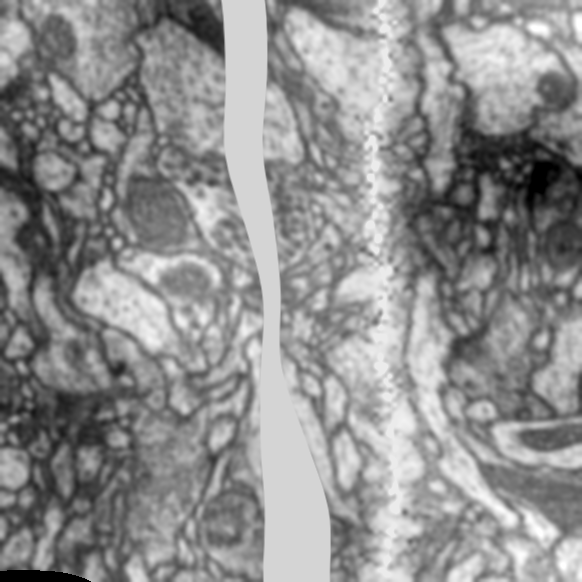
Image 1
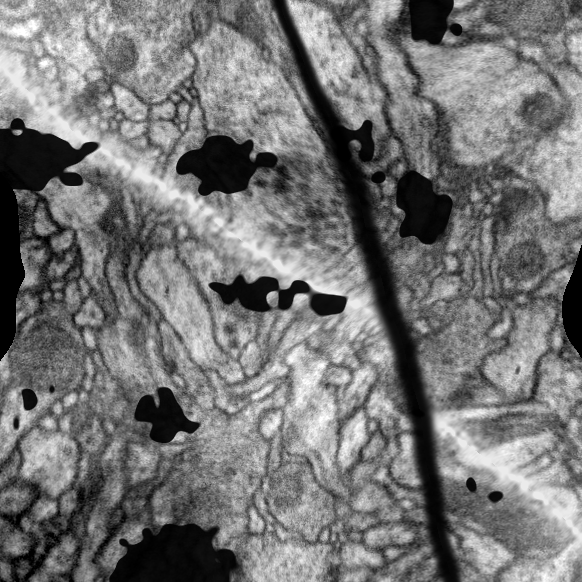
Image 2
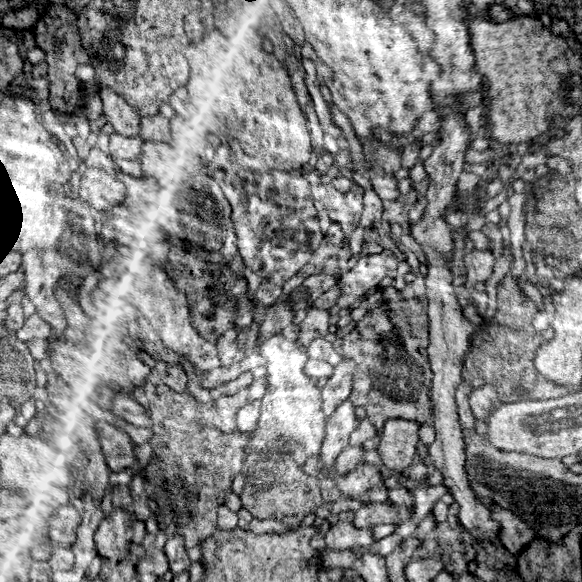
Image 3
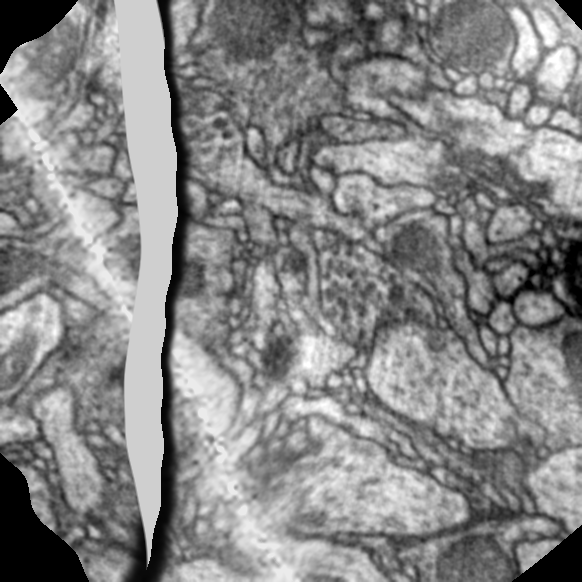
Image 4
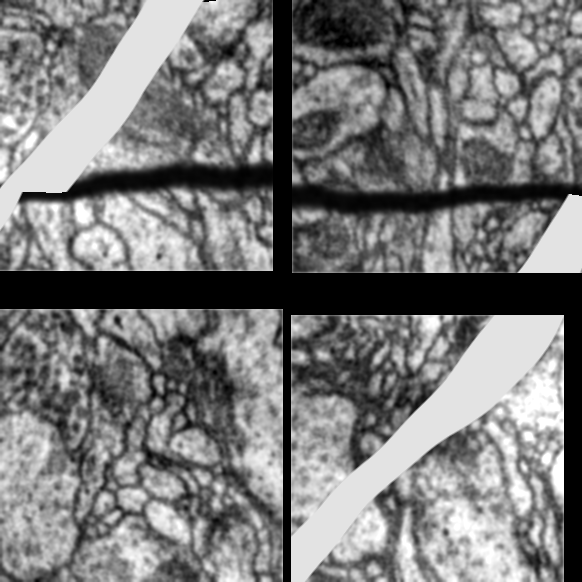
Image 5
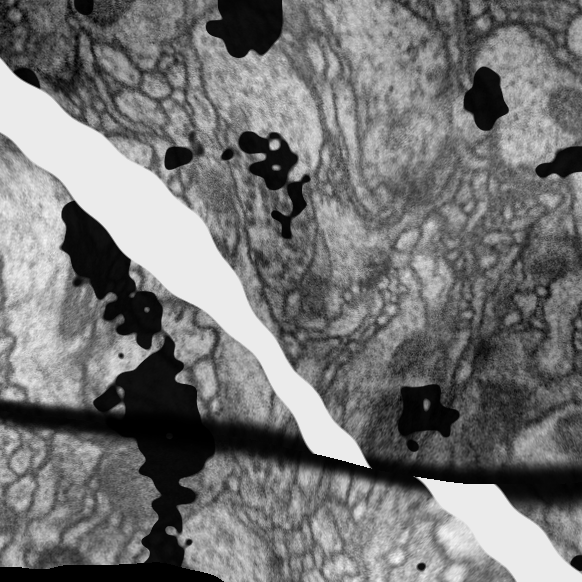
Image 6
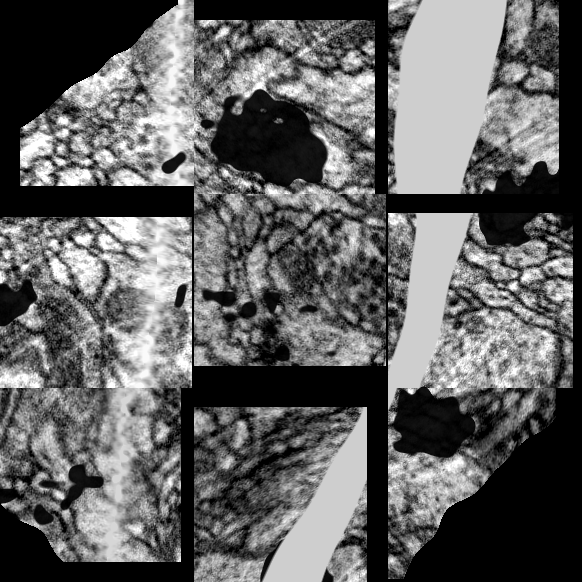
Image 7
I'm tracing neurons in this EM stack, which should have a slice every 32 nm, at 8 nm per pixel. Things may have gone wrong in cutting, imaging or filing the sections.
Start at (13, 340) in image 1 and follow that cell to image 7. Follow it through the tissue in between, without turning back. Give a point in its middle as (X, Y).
(351, 59)

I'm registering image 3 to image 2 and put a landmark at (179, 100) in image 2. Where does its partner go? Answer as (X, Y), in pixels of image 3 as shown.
(174, 115)

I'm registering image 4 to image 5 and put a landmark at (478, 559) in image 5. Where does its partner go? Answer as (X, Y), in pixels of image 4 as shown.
(384, 498)

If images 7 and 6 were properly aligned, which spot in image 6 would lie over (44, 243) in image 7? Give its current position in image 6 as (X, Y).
(362, 521)

